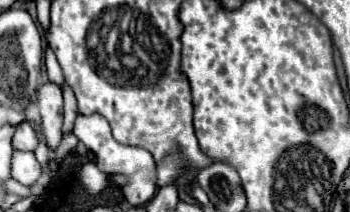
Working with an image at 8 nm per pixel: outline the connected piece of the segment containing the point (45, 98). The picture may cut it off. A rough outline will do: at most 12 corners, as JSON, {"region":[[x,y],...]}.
{"region":[[55,82],[39,88],[41,128],[51,150],[61,142],[63,98]]}

